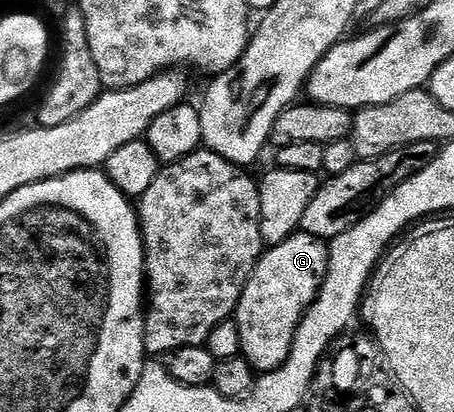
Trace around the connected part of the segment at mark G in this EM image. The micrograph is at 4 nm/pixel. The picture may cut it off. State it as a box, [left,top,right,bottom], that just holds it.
[233,232,331,375]

